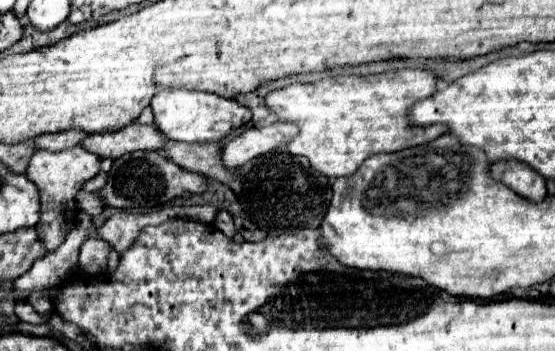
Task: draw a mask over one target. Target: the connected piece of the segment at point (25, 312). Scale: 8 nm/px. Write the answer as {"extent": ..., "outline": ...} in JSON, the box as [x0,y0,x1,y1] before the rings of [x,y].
{"extent":[16,301,48,325],"outline":[[[18,301],[18,303],[16,303],[16,317],[18,317],[20,321],[24,321],[24,323],[36,323],[36,325],[48,321],[48,317],[36,313],[28,301]]]}

